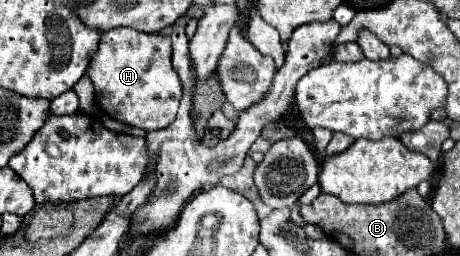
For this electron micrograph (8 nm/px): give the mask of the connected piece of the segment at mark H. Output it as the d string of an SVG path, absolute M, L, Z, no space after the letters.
M113 28L101 34L99 50L87 68L97 90L101 110L125 124L147 132L161 130L175 120L181 100L181 80L171 66L171 40L159 34L143 34L133 28Z

